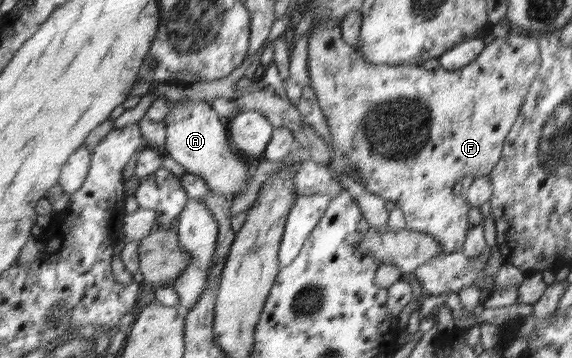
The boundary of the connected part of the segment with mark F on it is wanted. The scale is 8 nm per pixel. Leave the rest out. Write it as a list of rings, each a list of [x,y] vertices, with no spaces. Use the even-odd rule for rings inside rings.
[[[324,19],[321,23],[313,26],[313,31],[307,39],[307,47],[309,86],[315,92],[320,108],[326,116],[325,119],[332,136],[332,148],[334,151],[332,152],[328,169],[334,173],[349,174],[347,171],[349,166],[357,168],[357,176],[361,178],[361,184],[364,185],[364,188],[370,194],[381,196],[385,202],[392,201],[397,203],[397,206],[401,208],[402,219],[406,229],[432,236],[446,253],[462,250],[467,234],[470,228],[472,228],[468,219],[471,207],[467,203],[465,195],[456,196],[452,193],[452,187],[457,182],[461,182],[462,179],[466,179],[468,175],[474,175],[475,177],[489,175],[494,165],[500,160],[505,138],[520,112],[521,104],[525,101],[526,93],[529,92],[530,85],[541,65],[538,38],[514,34],[509,34],[507,38],[497,38],[486,45],[470,64],[458,70],[446,70],[442,67],[426,70],[423,66],[370,64],[363,59],[361,52],[357,52],[357,49],[352,45],[344,42],[341,35],[341,25],[335,23],[332,19]]]

